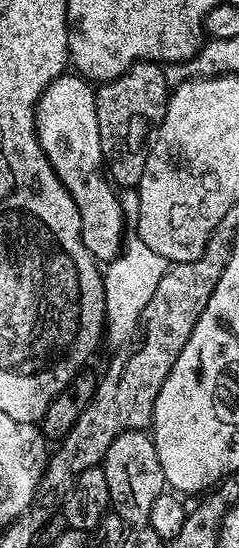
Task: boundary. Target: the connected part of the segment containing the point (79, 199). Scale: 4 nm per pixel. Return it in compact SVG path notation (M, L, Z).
M78 73L58 75L39 96L39 102L35 108L35 126L39 133L39 144L47 155L49 165L53 165L57 177L65 185L65 189L77 205L79 216L83 222L83 244L85 249L100 264L107 265L119 255L123 246L125 212L121 209L116 188L105 170L103 154L101 153L101 133L97 129L95 93L96 88Z

